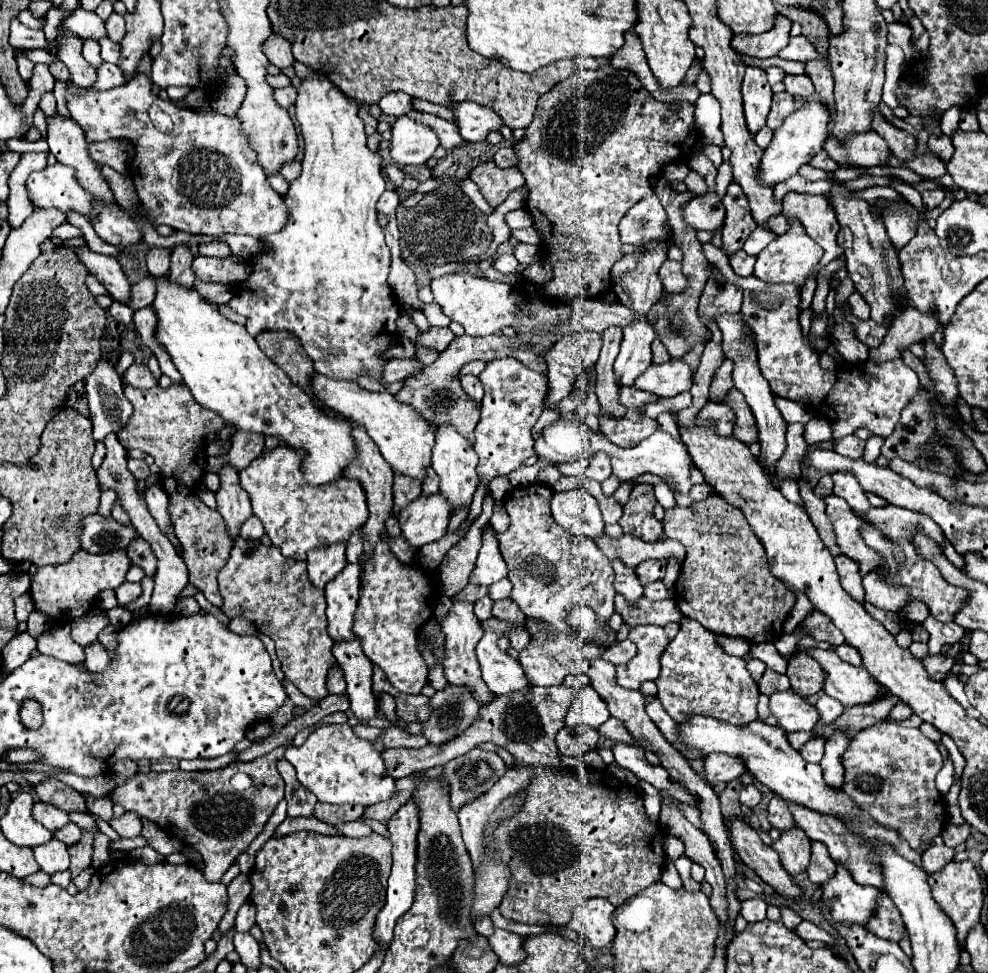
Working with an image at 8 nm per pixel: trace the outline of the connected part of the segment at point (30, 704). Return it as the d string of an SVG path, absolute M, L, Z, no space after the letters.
M24 701L24 709L20 711L20 717L22 717L24 725L28 725L30 729L38 729L42 725L42 713L40 713L40 705L36 705L36 701Z

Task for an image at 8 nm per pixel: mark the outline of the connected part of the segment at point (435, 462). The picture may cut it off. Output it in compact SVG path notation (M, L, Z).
M450 423L440 425L436 429L436 445L432 447L432 467L440 477L440 491L444 491L446 499L452 503L454 509L462 505L470 505L472 501L472 495L480 481L476 465L478 465L478 457L474 451L474 443L468 437L460 435L454 425Z

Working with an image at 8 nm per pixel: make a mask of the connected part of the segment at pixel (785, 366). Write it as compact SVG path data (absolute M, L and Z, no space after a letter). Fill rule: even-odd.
M754 275L744 279L752 281L746 281L742 287L744 301L740 313L754 331L760 369L770 383L770 391L776 397L806 405L814 415L826 417L832 427L832 439L852 435L858 427L866 427L874 435L888 437L900 419L900 411L920 387L918 375L902 359L884 363L864 361L862 365L852 365L852 369L840 367L834 371L824 371L820 367L818 353L802 337L802 327L798 321L800 295L796 285L768 285Z

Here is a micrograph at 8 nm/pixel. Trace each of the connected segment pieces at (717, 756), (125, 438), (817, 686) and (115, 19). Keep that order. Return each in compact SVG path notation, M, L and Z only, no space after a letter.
M710 753L704 759L706 767L706 781L714 787L718 783L728 783L732 779L738 779L742 773L746 773L746 765L740 757L732 757L726 753Z
M124 385L124 395L132 403L134 413L124 429L120 429L118 441L124 449L142 449L154 457L162 473L160 485L164 485L170 497L168 513L174 521L174 531L180 541L180 557L188 567L190 583L198 587L212 605L222 607L216 573L224 567L224 561L228 561L228 553L234 541L226 531L222 515L198 499L196 485L200 483L206 467L206 435L220 433L224 419L220 419L216 411L196 405L186 385L172 385L168 389L158 387L156 391Z
M796 653L788 661L788 671L790 679L790 689L798 693L800 697L810 697L822 691L826 673L822 671L820 663L814 657L808 657L808 653Z
M112 13L108 17L108 37L114 41L114 43L120 43L122 37L124 37L124 17L118 15L118 13Z

